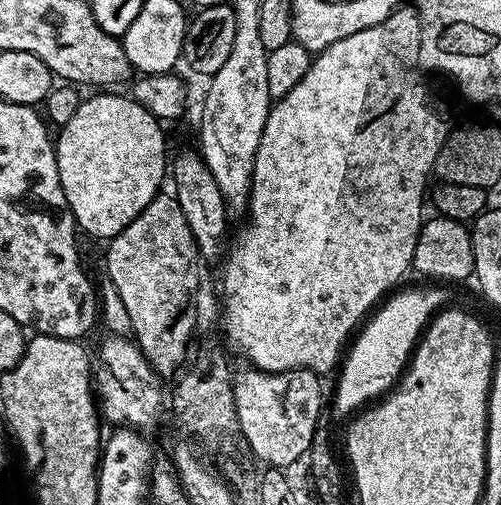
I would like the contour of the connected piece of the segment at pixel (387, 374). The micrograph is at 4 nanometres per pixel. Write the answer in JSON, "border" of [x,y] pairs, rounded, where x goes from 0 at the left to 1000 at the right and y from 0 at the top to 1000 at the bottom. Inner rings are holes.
{"border":[[[852,566],[860,568],[786,578],[711,661],[675,737],[679,743],[661,804],[673,826],[707,820],[770,780],[794,756],[852,642],[880,610],[898,602],[900,576],[892,570],[898,566]]]}

